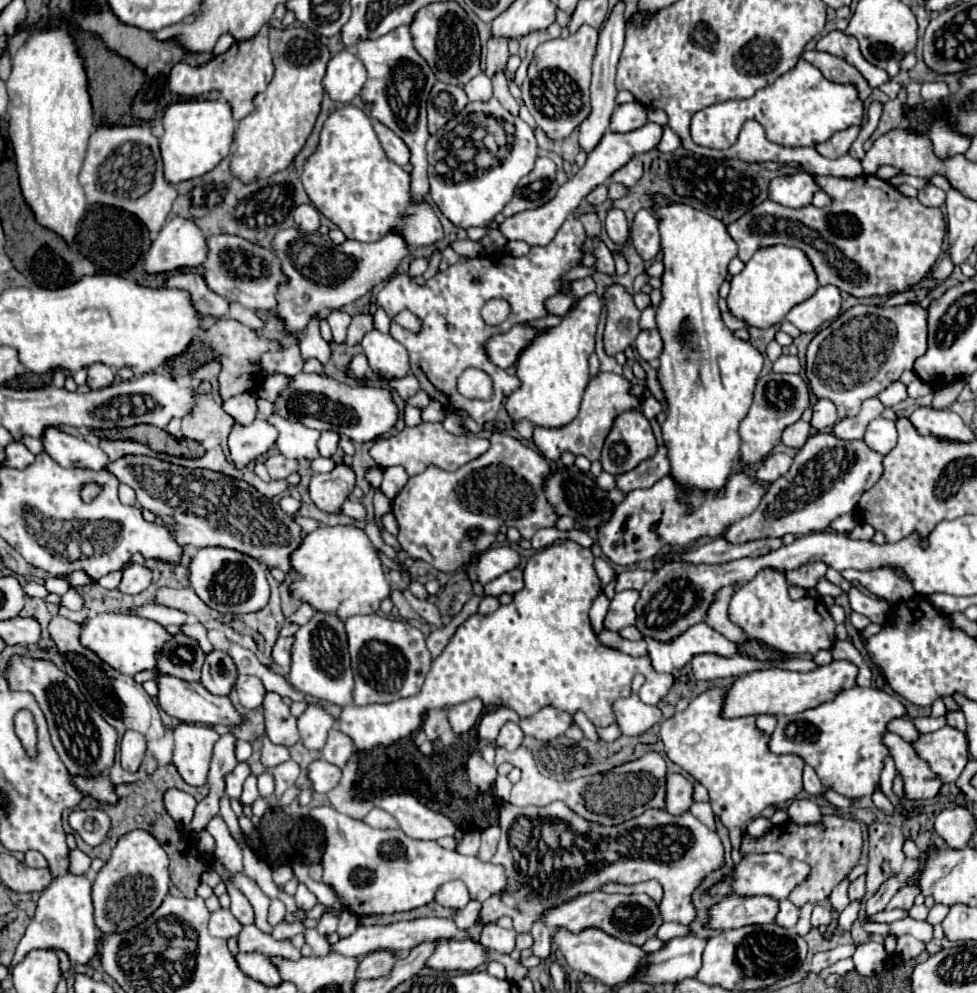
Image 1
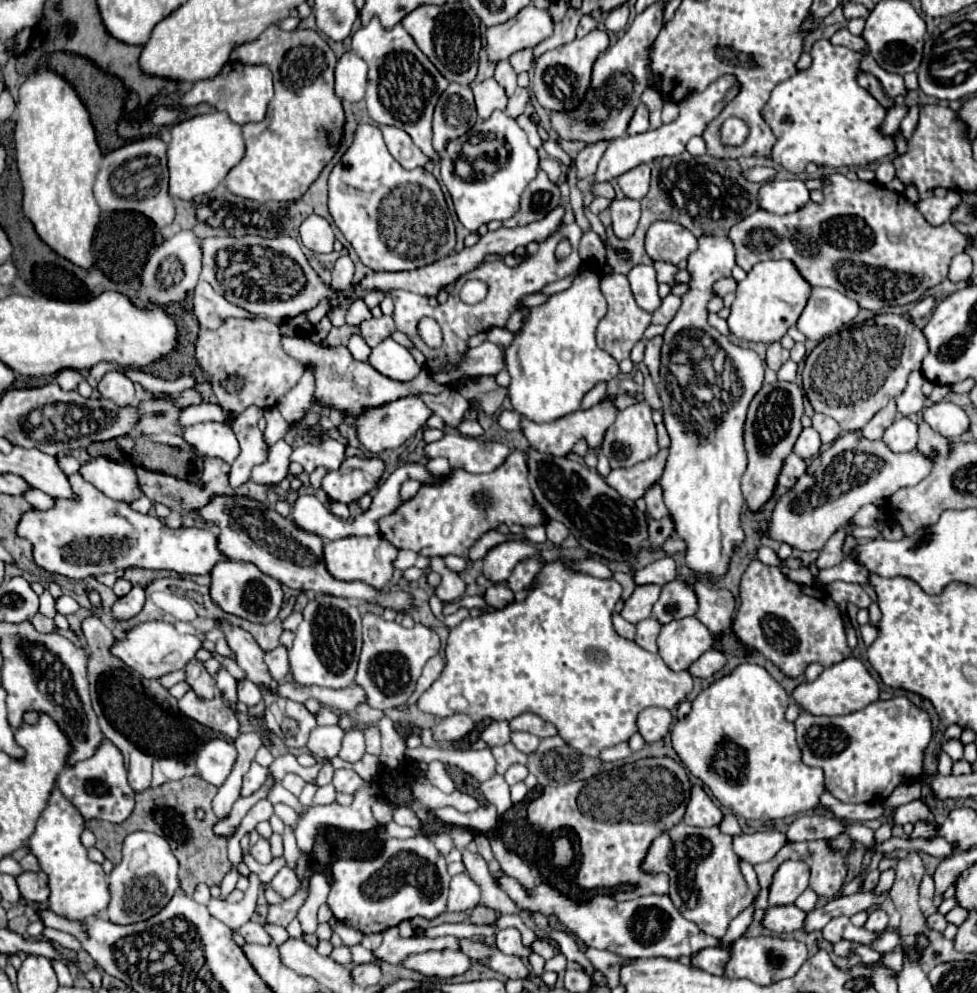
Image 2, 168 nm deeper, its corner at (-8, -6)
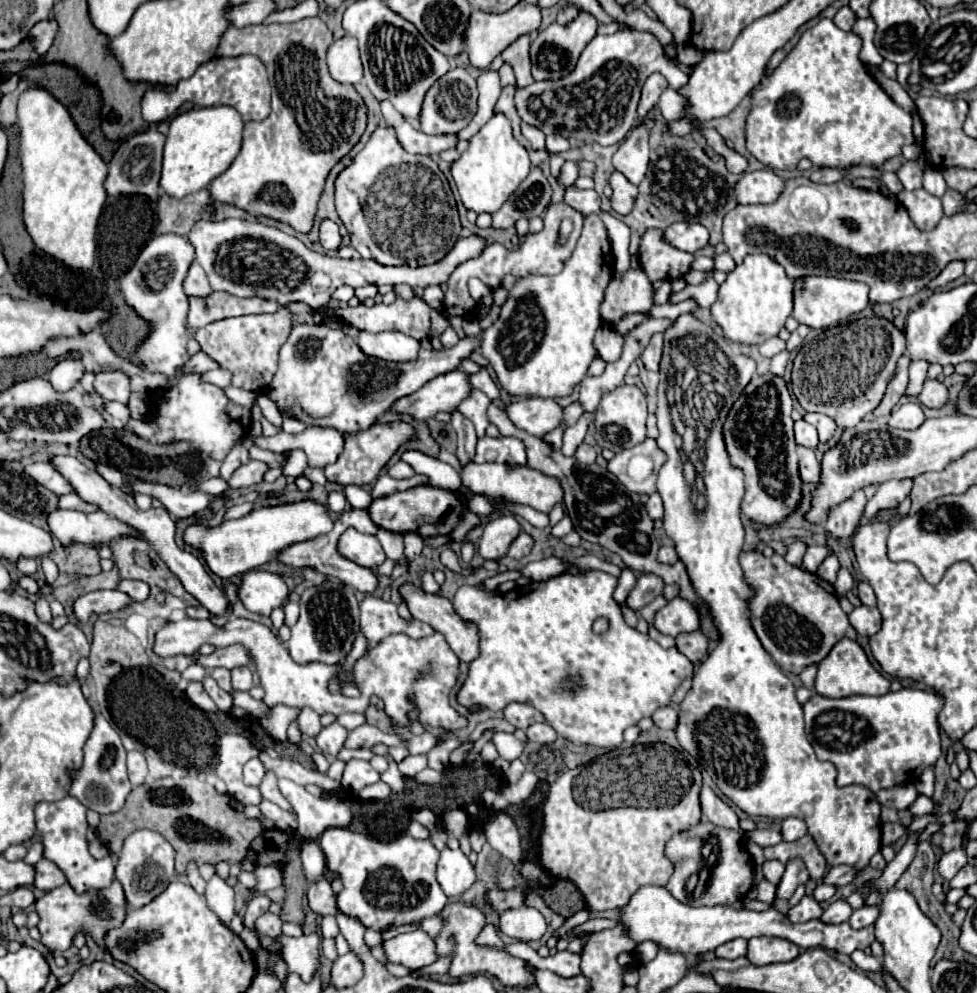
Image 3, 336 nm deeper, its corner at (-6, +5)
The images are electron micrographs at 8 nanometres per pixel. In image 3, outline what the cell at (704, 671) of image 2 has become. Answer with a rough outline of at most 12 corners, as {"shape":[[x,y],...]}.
{"shape":[[701,630],[679,634],[677,650],[691,662],[707,654]]}

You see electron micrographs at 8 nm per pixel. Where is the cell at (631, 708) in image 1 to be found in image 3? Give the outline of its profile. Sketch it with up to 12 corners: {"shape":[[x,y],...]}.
{"shape":[[671,706],[659,708],[653,722],[663,730],[675,730],[679,712]]}

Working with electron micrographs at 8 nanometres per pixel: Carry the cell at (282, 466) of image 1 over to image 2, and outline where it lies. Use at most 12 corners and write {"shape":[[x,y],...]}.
{"shape":[[271,447],[267,463],[255,467],[251,479],[277,485],[289,475],[291,447]]}

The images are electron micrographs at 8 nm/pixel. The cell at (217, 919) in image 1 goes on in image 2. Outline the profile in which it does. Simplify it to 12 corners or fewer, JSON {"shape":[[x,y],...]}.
{"shape":[[253,921],[237,929],[247,943],[269,945],[271,939]]}

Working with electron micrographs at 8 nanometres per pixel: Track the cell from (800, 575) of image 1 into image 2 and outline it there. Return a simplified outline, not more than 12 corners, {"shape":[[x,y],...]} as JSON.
{"shape":[[847,527],[827,541],[815,561],[817,569],[835,567],[845,559],[841,545]]}

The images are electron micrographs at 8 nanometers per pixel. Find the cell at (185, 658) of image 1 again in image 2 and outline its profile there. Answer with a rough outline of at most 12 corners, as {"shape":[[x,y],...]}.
{"shape":[[199,659],[185,667],[185,683],[203,699],[215,695],[215,677]]}

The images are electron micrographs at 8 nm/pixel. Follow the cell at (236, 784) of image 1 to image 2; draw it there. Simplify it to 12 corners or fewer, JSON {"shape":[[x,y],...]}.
{"shape":[[251,763],[243,775],[243,797],[253,793],[267,779],[267,769]]}

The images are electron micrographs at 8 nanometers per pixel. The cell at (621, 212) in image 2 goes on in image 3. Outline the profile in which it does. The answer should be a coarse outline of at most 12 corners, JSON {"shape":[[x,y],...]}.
{"shape":[[621,172],[609,184],[613,210],[629,214],[637,198],[637,186]]}

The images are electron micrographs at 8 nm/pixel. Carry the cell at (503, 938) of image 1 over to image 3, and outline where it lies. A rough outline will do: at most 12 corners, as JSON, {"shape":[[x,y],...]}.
{"shape":[[521,906],[501,914],[499,930],[529,942],[545,934],[539,910]]}

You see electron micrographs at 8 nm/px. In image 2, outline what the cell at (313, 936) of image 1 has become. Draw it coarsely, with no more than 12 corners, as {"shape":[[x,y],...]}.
{"shape":[[345,945],[335,947],[329,955],[341,965],[351,963],[351,953]]}

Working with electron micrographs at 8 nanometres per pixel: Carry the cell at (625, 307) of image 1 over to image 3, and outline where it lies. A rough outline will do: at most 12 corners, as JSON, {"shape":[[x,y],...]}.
{"shape":[[645,272],[615,274],[601,316],[617,324],[623,314],[653,306]]}

